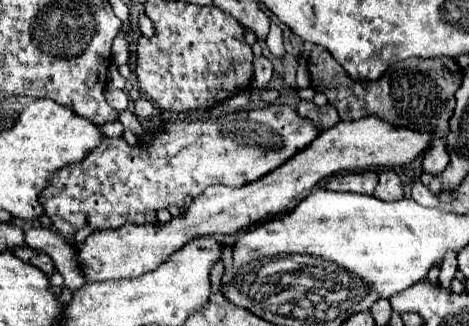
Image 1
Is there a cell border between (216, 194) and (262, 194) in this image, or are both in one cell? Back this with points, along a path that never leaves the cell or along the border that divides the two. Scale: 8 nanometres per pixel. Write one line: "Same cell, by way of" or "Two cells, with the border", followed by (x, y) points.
Same cell, by way of (237, 196)

